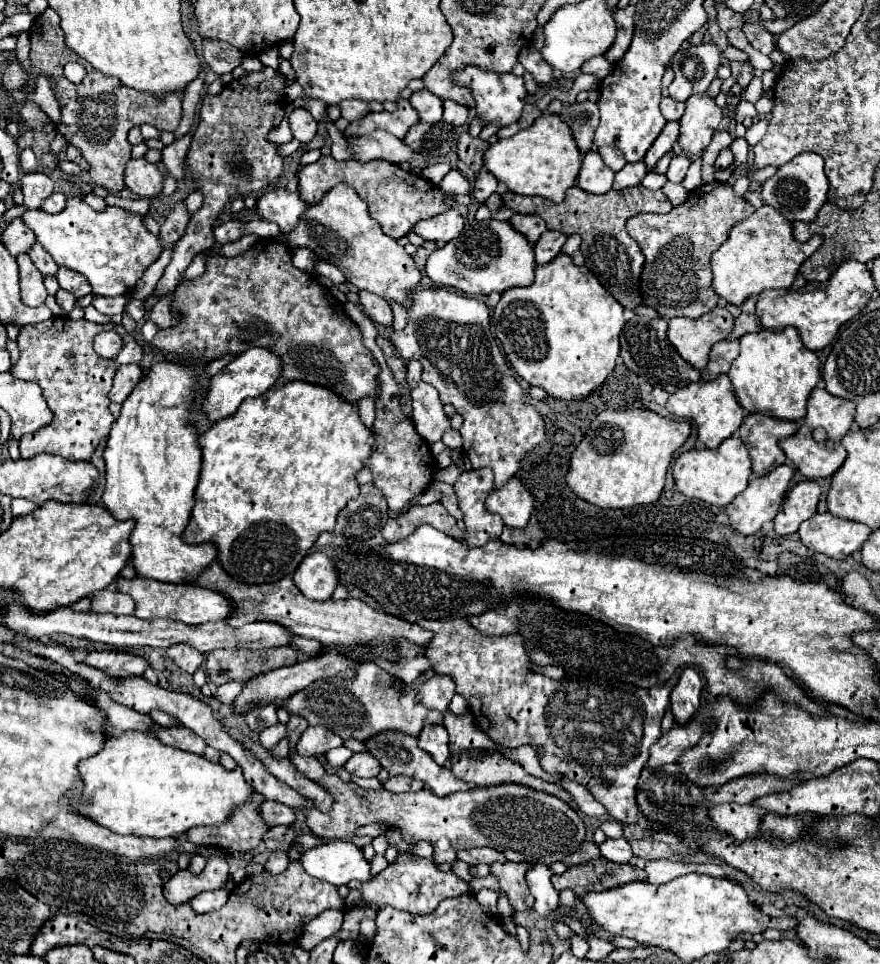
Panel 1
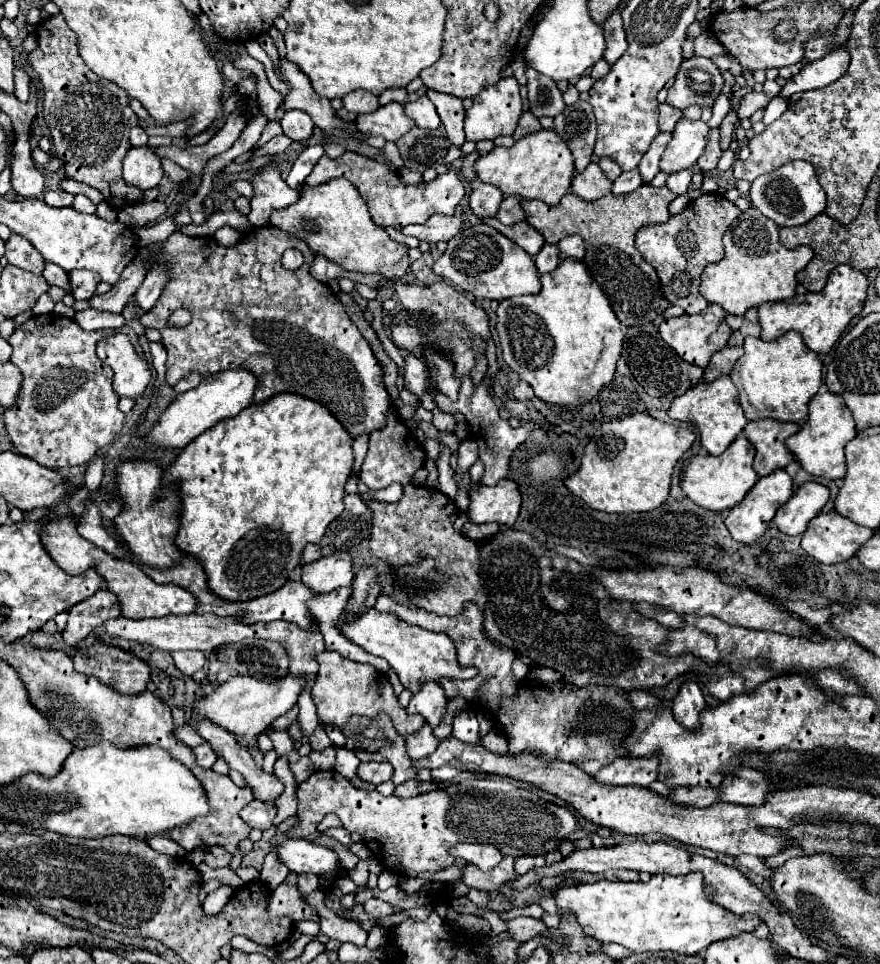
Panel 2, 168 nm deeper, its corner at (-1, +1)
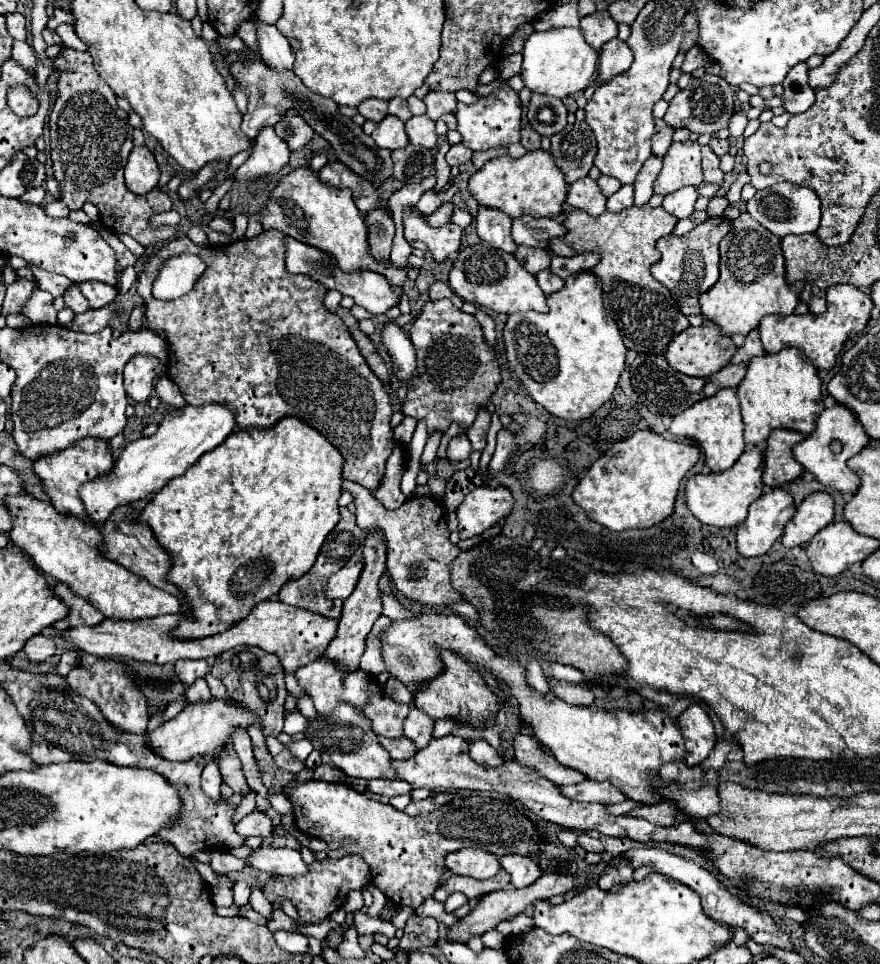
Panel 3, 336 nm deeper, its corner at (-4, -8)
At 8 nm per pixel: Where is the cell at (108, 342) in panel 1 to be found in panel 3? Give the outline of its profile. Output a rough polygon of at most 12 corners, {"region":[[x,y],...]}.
{"region":[[148,355],[132,357],[124,367],[130,399],[150,399],[164,365]]}

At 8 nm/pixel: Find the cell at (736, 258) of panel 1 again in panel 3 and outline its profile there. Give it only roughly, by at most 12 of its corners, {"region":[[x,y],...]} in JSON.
{"region":[[748,213],[720,241],[720,279],[700,295],[724,335],[794,313],[780,239]]}

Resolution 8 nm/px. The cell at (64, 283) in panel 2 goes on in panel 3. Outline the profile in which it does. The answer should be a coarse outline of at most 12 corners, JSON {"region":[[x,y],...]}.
{"region":[[70,285],[64,293],[66,307],[76,313],[90,309],[78,285]]}

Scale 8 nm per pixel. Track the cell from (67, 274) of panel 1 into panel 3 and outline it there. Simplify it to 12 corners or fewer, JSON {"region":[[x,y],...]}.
{"region":[[98,281],[80,283],[92,309],[108,305],[118,295],[116,287]]}

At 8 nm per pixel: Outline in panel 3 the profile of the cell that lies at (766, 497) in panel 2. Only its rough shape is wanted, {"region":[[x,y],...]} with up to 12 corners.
{"region":[[772,489],[736,527],[738,553],[764,555],[794,517],[794,499]]}

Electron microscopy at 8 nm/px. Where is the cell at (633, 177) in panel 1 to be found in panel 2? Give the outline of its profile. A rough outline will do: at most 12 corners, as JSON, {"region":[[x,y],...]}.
{"region":[[637,170],[621,172],[613,182],[613,194],[623,196],[641,186]]}

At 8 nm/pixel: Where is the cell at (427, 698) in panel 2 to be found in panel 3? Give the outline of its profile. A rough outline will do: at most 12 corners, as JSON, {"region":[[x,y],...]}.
{"region":[[412,707],[404,735],[424,749],[432,739],[434,719]]}

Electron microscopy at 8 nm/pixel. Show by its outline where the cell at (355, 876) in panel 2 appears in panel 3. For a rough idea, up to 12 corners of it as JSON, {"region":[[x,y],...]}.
{"region":[[350,891],[344,903],[348,913],[356,913],[364,905],[362,891]]}

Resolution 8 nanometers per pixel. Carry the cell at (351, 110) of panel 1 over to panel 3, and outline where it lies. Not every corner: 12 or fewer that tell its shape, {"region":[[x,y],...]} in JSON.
{"region":[[366,99],[356,109],[370,121],[388,115],[388,101]]}

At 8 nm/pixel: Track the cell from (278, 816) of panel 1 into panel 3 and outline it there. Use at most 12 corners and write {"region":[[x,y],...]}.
{"region":[[252,811],[236,833],[244,837],[268,839],[274,829],[272,819]]}

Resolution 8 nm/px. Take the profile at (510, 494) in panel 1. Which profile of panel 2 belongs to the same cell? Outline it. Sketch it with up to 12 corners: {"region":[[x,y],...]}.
{"region":[[513,480],[471,492],[469,522],[513,526],[521,494]]}

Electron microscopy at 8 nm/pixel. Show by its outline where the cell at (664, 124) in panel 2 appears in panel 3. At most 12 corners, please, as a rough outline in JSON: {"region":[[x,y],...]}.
{"region":[[656,119],[652,153],[662,157],[672,145],[674,129]]}

